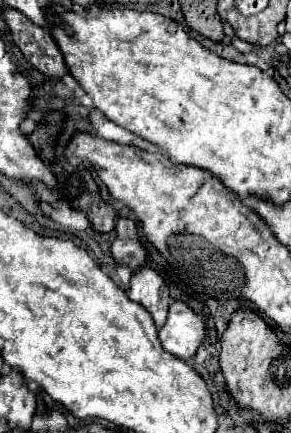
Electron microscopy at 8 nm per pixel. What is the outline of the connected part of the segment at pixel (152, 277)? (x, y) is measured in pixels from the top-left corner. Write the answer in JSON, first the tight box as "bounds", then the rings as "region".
{"bounds":[128,267,170,329],"region":[[[144,267],[134,273],[128,297],[136,303],[142,303],[142,307],[152,315],[158,329],[164,327],[170,307],[170,291],[154,269]]]}

